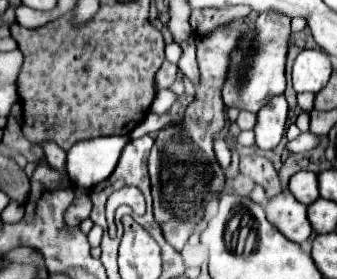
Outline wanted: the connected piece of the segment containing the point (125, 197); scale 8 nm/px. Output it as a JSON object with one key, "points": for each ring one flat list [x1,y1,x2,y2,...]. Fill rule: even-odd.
{"points":[[126,186,111,194,106,204,106,218,108,218,108,233,110,238,116,238,115,212,120,204,130,206,135,214,143,215,146,211,146,202,142,192,134,186]]}

